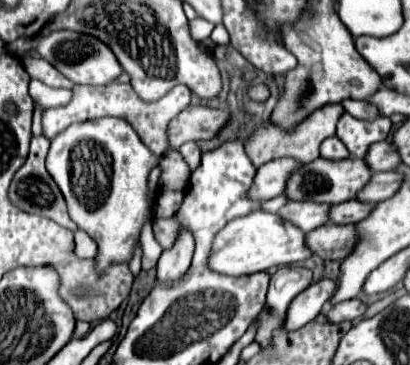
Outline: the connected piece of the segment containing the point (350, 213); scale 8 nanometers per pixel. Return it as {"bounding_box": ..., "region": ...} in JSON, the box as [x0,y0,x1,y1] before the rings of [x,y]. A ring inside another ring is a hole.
{"bounding_box":[329,199,375,225],"region":[[[357,199],[339,203],[339,205],[331,205],[331,209],[329,209],[329,223],[333,223],[333,225],[359,223],[361,219],[365,219],[369,215],[369,211],[373,207],[375,207],[373,203],[361,203]]]}

